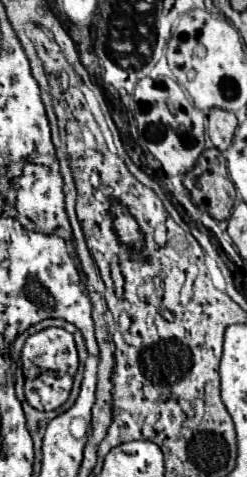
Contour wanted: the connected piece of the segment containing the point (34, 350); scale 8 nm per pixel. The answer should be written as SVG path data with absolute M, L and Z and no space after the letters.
M45 328L27 338L23 352L23 374L25 374L25 398L35 410L55 410L59 408L71 392L73 376L79 366L77 348L73 334L63 328Z

